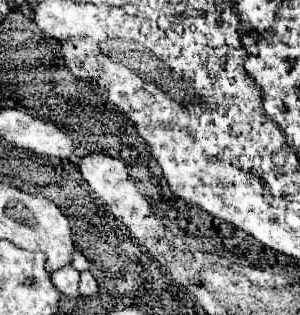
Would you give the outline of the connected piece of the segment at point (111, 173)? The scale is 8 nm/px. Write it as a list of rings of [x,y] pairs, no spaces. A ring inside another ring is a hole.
[[[88,154],[84,158],[80,158],[78,162],[74,162],[82,174],[82,178],[88,182],[88,194],[99,197],[104,206],[108,210],[112,210],[114,214],[118,212],[120,216],[124,214],[132,214],[132,220],[146,220],[146,216],[150,218],[150,214],[156,214],[152,210],[152,204],[148,202],[148,198],[138,190],[138,182],[128,174],[128,168],[124,166],[124,162],[110,158],[106,154]]]

